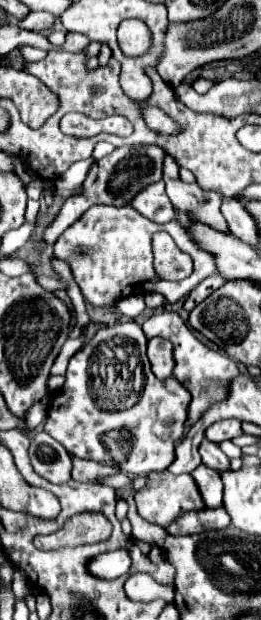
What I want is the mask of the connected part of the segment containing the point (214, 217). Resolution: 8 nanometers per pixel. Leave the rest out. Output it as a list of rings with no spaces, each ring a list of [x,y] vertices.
[[[165,155],[163,181],[167,185],[167,197],[177,211],[185,211],[193,221],[205,223],[221,233],[231,233],[225,217],[219,211],[221,199],[215,191],[205,191],[199,185],[187,185],[179,179],[179,167],[171,157]]]

